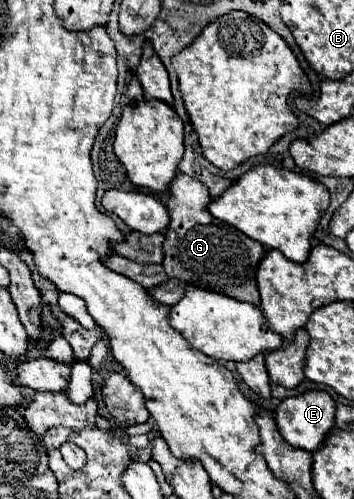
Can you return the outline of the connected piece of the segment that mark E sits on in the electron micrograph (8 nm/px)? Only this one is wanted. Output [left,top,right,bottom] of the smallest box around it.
[276,390,336,452]

